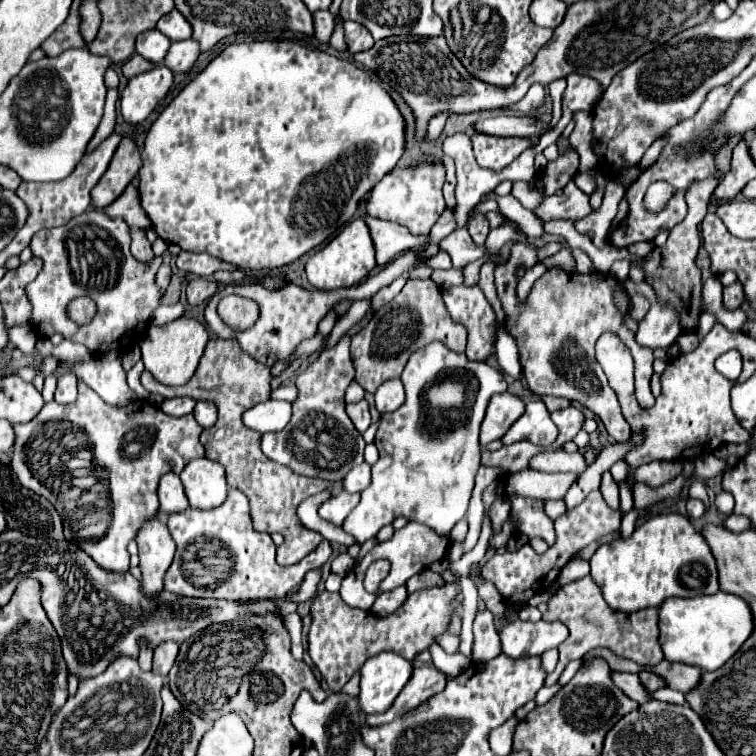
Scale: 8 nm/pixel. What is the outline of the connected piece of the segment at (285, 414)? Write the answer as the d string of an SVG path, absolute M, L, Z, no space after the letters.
M264 401L242 415L242 423L258 433L268 433L268 431L280 431L286 427L290 421L292 407L288 401Z

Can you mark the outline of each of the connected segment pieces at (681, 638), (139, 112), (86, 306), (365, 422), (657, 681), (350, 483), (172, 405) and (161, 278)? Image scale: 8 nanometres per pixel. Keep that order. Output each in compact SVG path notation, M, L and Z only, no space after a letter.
M718 591L716 595L680 599L668 597L658 609L660 647L668 661L696 665L704 671L720 669L750 637L752 613L744 599Z
M156 65L154 69L128 79L128 85L120 95L120 111L124 121L142 123L154 111L158 101L166 97L170 87L172 71L164 65Z
M78 297L68 303L68 317L76 323L90 323L92 315L96 315L96 303L86 297Z
M360 401L360 403L354 403L354 405L346 405L346 413L348 413L348 417L354 423L354 427L360 433L364 433L370 427L370 411L368 411L368 403L366 401Z
M642 671L642 673L640 673L640 681L644 683L644 687L646 687L648 691L656 691L656 689L666 687L664 679L660 679L660 675L652 675L652 671Z
M362 463L360 467L354 467L346 479L344 479L344 489L348 493L360 493L370 485L370 465Z
M174 397L174 399L164 399L160 409L168 415L174 415L174 417L182 417L182 415L188 415L194 411L194 405L196 401L192 397Z
M162 265L160 269L158 269L158 273L156 273L156 285L160 287L160 291L164 291L166 293L166 289L168 289L168 285L170 285L170 267L168 265Z

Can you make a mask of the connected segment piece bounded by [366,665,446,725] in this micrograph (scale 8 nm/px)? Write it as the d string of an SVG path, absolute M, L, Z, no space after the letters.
M434 665L416 667L412 671L412 679L408 681L408 687L404 687L404 691L400 691L400 695L396 697L396 703L386 713L366 717L366 723L368 725L390 723L402 717L404 713L408 713L410 709L418 707L420 703L424 703L434 693L440 693L444 687L446 687L446 673L442 673Z

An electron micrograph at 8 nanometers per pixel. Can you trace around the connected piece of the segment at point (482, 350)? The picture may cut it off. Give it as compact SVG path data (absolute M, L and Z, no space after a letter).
M478 285L444 287L444 305L450 317L468 329L466 355L472 361L488 361L494 355L496 313Z

